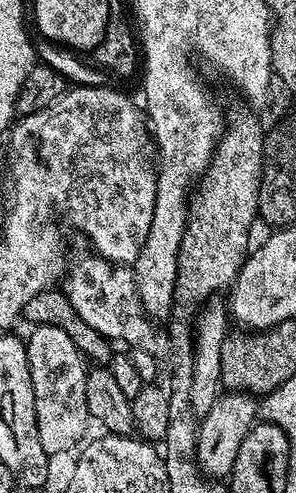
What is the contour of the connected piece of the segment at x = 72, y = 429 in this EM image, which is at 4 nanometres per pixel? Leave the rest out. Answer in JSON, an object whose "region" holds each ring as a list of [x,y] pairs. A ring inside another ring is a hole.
{"region":[[[33,326],[25,342],[31,364],[31,388],[35,392],[35,416],[39,440],[50,456],[69,450],[91,426],[87,408],[87,359],[75,348],[75,340],[54,326]]]}

